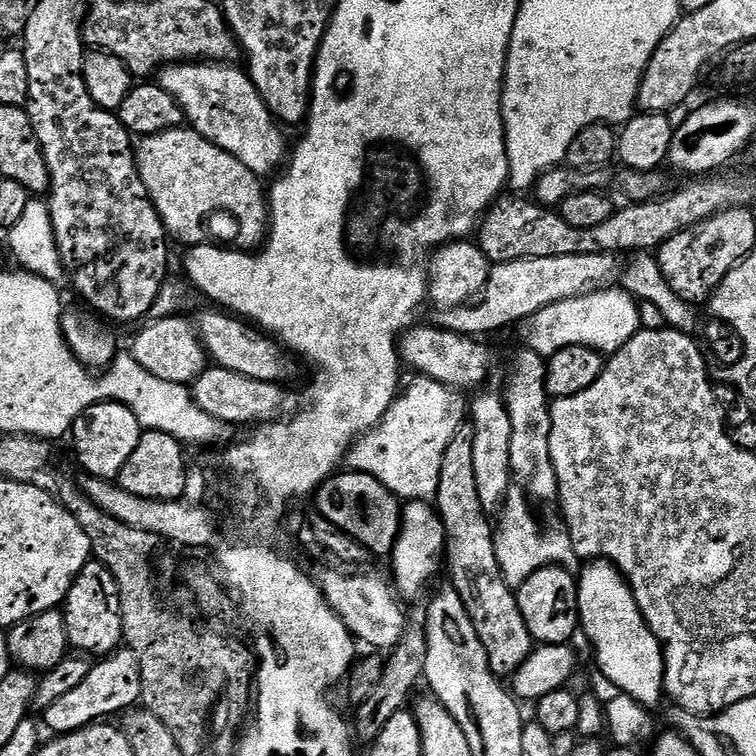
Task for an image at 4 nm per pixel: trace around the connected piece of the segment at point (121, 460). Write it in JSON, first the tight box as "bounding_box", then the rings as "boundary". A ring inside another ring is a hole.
{"bounding_box":[70,400,141,481],"boundary":[[[104,400],[101,404],[90,406],[73,422],[70,441],[76,451],[77,462],[88,471],[89,477],[115,481],[130,454],[134,454],[134,446],[138,446],[141,435],[138,418],[134,418],[128,407],[115,404],[113,400]]]}

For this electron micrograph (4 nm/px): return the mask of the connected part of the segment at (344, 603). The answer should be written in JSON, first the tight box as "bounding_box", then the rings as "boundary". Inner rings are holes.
{"bounding_box":[318,566,406,650],"boundary":[[[336,566],[331,567],[318,576],[320,591],[323,592],[329,606],[337,612],[342,622],[352,631],[353,637],[361,645],[369,644],[372,647],[369,649],[372,650],[395,649],[404,637],[406,619],[404,620],[404,612],[400,609],[401,601],[390,587],[389,581],[379,580],[376,576],[347,576],[344,573],[347,571]]]}

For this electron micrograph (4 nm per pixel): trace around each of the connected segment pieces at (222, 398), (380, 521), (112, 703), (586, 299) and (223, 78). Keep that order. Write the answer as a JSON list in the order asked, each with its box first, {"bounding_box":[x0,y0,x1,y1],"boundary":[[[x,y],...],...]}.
[{"bounding_box":[190,366,288,426],"boundary":[[[215,366],[205,367],[197,380],[190,385],[194,402],[211,414],[233,426],[252,424],[251,426],[271,424],[283,417],[288,408],[288,392],[279,383],[262,382],[258,378],[246,378],[246,374],[234,374]]]},{"bounding_box":[314,470,402,557],"boundary":[[[340,470],[328,477],[314,493],[315,511],[340,531],[350,534],[373,557],[387,557],[400,533],[402,504],[378,478],[351,470]]]},{"bounding_box":[42,646,142,734],"boundary":[[[121,646],[111,653],[107,658],[100,658],[95,661],[90,670],[90,674],[86,674],[85,680],[75,688],[69,690],[61,700],[55,701],[42,713],[43,727],[49,728],[52,734],[67,734],[70,732],[78,732],[82,728],[88,727],[90,724],[107,721],[108,716],[119,717],[121,714],[135,709],[140,704],[140,695],[142,694],[142,666],[138,666],[138,654],[134,654],[134,650],[130,650],[127,646]]]},{"bounding_box":[526,286,641,358],"boundary":[[[605,286],[596,289],[595,292],[585,292],[582,296],[575,296],[538,310],[533,314],[532,319],[527,321],[526,328],[528,328],[527,347],[533,348],[538,355],[545,358],[553,356],[566,346],[586,346],[595,348],[597,352],[611,354],[617,352],[622,345],[630,342],[630,338],[634,338],[637,332],[641,331],[640,306],[631,294],[624,291],[623,287]]]},{"bounding_box":[158,62,290,178],"boundary":[[[181,62],[161,67],[158,82],[182,106],[191,128],[226,154],[234,154],[246,170],[261,178],[281,171],[290,152],[290,144],[284,141],[285,129],[262,102],[247,71],[215,62]]]}]

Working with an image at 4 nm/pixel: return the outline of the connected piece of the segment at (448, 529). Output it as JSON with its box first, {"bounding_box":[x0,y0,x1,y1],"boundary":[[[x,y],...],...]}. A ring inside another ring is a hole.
{"bounding_box":[434,422,534,678],"boundary":[[[465,422],[450,438],[450,446],[446,446],[446,454],[442,454],[442,470],[438,473],[438,494],[434,507],[444,523],[444,534],[450,547],[446,552],[446,572],[452,575],[450,587],[462,598],[462,606],[466,606],[466,614],[470,614],[470,622],[474,622],[474,630],[478,630],[478,638],[482,638],[482,646],[486,646],[486,658],[490,662],[490,670],[497,678],[511,678],[526,662],[532,653],[534,641],[526,622],[522,618],[522,610],[516,601],[516,592],[506,582],[502,570],[498,566],[494,524],[489,513],[485,512],[482,501],[478,498],[478,485],[474,479],[474,430],[471,423]]]}

